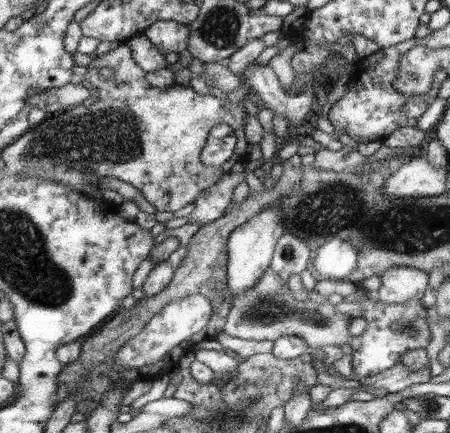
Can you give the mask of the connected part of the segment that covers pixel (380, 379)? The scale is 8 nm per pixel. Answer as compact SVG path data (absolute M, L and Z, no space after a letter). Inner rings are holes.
M397 363L389 370L360 379L360 383L362 386L385 388L388 393L399 393L401 389L414 384L430 382L432 376L430 366L424 366L420 370L409 370L404 364Z

